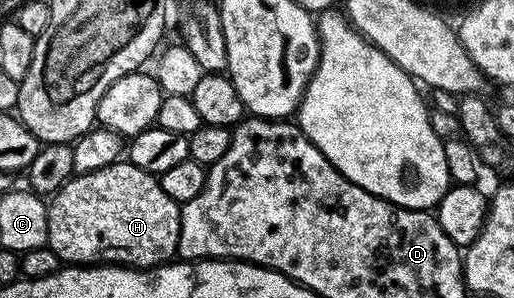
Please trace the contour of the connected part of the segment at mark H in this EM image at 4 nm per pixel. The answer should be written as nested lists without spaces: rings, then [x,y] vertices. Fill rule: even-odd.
[[[118,161],[108,163],[105,167],[100,167],[94,171],[82,171],[74,174],[73,178],[68,179],[65,184],[57,191],[57,194],[48,200],[49,208],[49,241],[48,250],[53,250],[61,258],[60,262],[65,265],[93,265],[98,261],[104,261],[109,265],[128,265],[131,267],[155,267],[174,258],[173,254],[178,254],[181,242],[181,208],[174,199],[167,197],[163,193],[158,176],[150,175],[149,172],[139,169],[135,164],[128,161]]]

